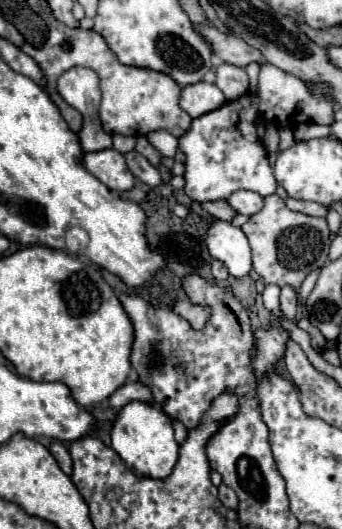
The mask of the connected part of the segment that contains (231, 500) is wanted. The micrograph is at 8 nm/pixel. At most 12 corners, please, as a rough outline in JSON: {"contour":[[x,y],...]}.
{"contour":[[220,485],[220,501],[228,509],[238,509],[238,497],[228,485]]}

